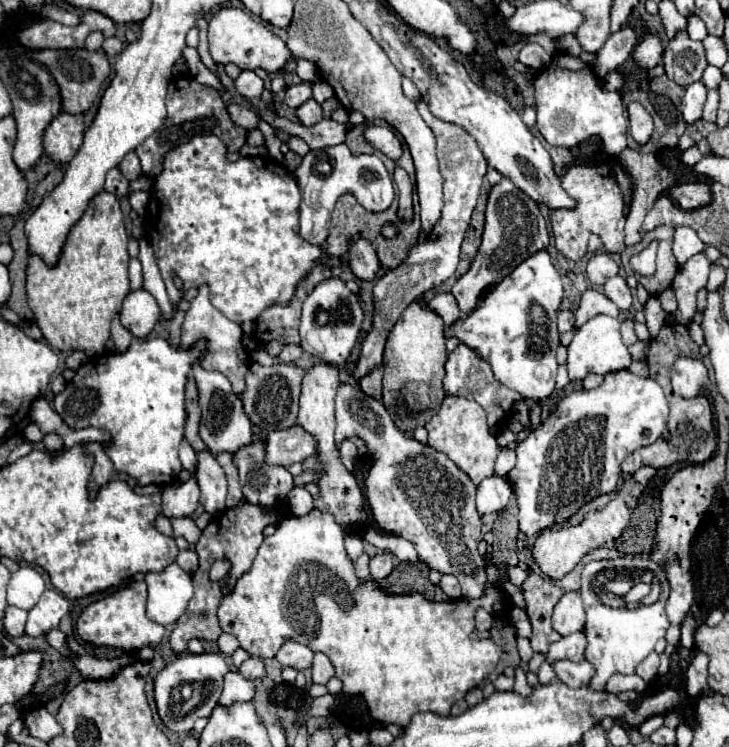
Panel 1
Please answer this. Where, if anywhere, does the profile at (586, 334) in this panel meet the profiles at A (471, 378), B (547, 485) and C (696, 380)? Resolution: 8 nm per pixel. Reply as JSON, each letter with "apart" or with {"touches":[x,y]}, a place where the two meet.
{"A":"apart","B":{"touches":[616,370]},"C":"apart"}

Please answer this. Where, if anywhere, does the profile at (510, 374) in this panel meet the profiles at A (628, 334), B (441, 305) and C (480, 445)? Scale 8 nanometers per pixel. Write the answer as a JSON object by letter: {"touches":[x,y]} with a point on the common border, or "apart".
{"A":"apart","B":{"touches":[455,320]},"C":"apart"}

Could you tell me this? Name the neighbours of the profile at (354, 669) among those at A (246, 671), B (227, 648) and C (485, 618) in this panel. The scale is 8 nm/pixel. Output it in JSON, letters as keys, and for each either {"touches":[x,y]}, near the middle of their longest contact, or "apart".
{"A":{"touches":[259,657]},"B":{"touches":[233,636]},"C":{"touches":[475,612]}}

